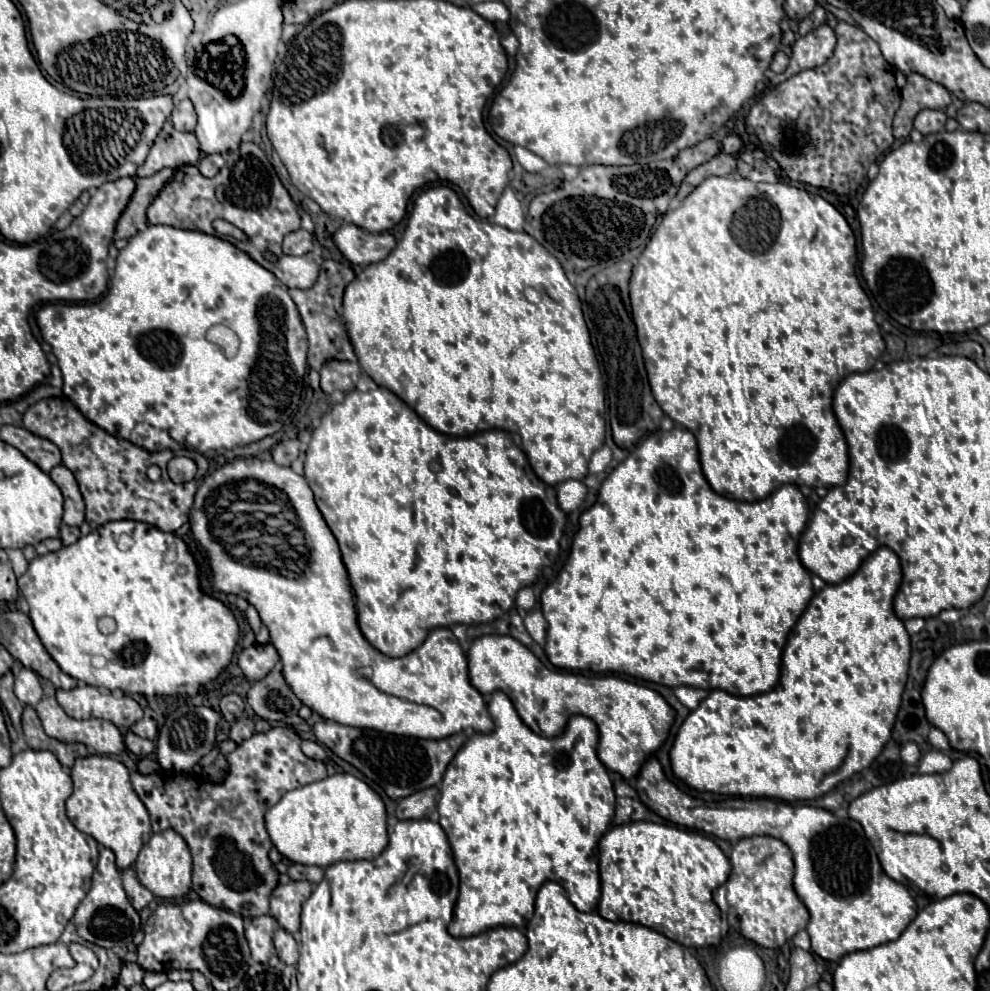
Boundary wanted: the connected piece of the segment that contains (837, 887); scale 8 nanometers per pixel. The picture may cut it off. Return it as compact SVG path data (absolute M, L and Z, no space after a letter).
M656 757L646 759L634 787L648 809L680 827L704 831L730 843L752 835L770 835L784 841L796 863L794 891L810 913L806 929L812 951L826 961L838 961L848 953L898 939L916 915L916 903L908 889L882 871L874 847L866 839L862 825L854 819L838 819L822 807L776 799L726 799L706 803L686 795L668 781Z

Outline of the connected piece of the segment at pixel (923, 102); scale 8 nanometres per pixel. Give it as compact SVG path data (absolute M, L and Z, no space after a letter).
M910 73L902 89L902 105L894 117L894 137L908 137L912 131L914 117L922 109L946 109L952 103L950 91L940 83L926 79L924 75Z

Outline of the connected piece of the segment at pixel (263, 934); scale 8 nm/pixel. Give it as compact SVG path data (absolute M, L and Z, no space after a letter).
M262 915L262 917L254 917L250 921L250 925L246 927L246 939L252 951L252 959L256 963L268 963L268 959L274 953L274 945L272 945L272 933L278 927L276 919L272 915Z

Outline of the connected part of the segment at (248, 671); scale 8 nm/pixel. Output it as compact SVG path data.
M270 643L268 645L252 645L240 653L238 665L244 673L244 679L254 683L258 679L264 679L270 673L270 669L278 663L278 659L280 657Z

